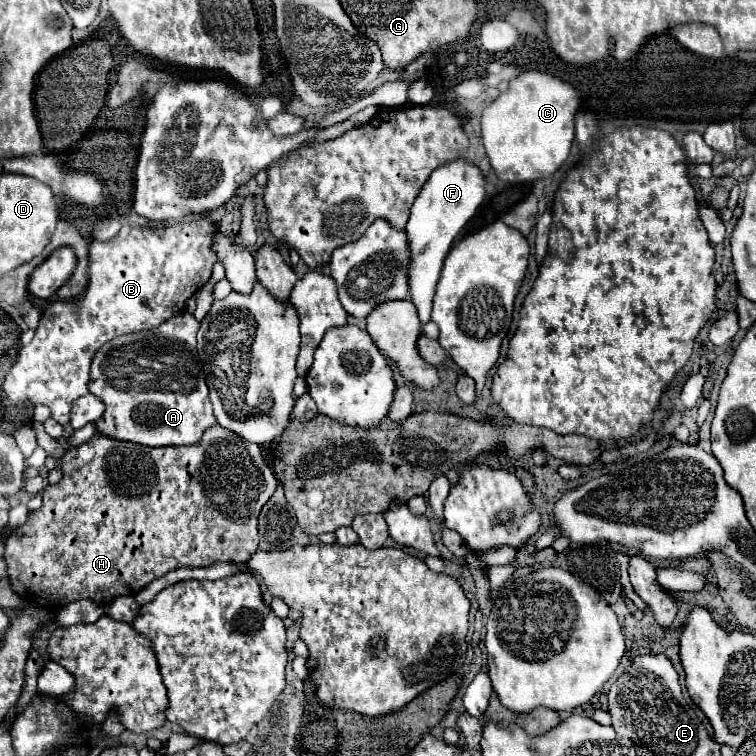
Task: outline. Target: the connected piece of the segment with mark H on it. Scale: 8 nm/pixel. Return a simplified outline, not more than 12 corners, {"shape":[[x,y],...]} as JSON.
{"shape":[[211,426],[95,434],[5,542],[23,602],[245,564],[277,480]]}

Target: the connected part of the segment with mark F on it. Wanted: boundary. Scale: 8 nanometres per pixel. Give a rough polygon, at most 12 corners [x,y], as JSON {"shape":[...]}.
{"shape":[[471,160],[439,166],[405,230],[423,324],[453,238],[485,200]]}

